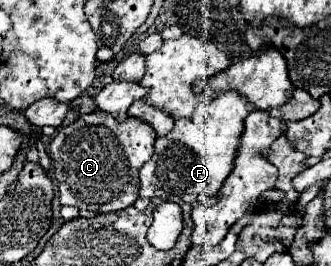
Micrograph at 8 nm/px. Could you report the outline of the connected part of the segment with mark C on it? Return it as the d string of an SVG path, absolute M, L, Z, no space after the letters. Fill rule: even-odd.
M92 112L58 130L48 146L58 182L60 202L78 210L118 212L138 200L138 172L154 154L154 132L138 118L118 122L110 114Z

